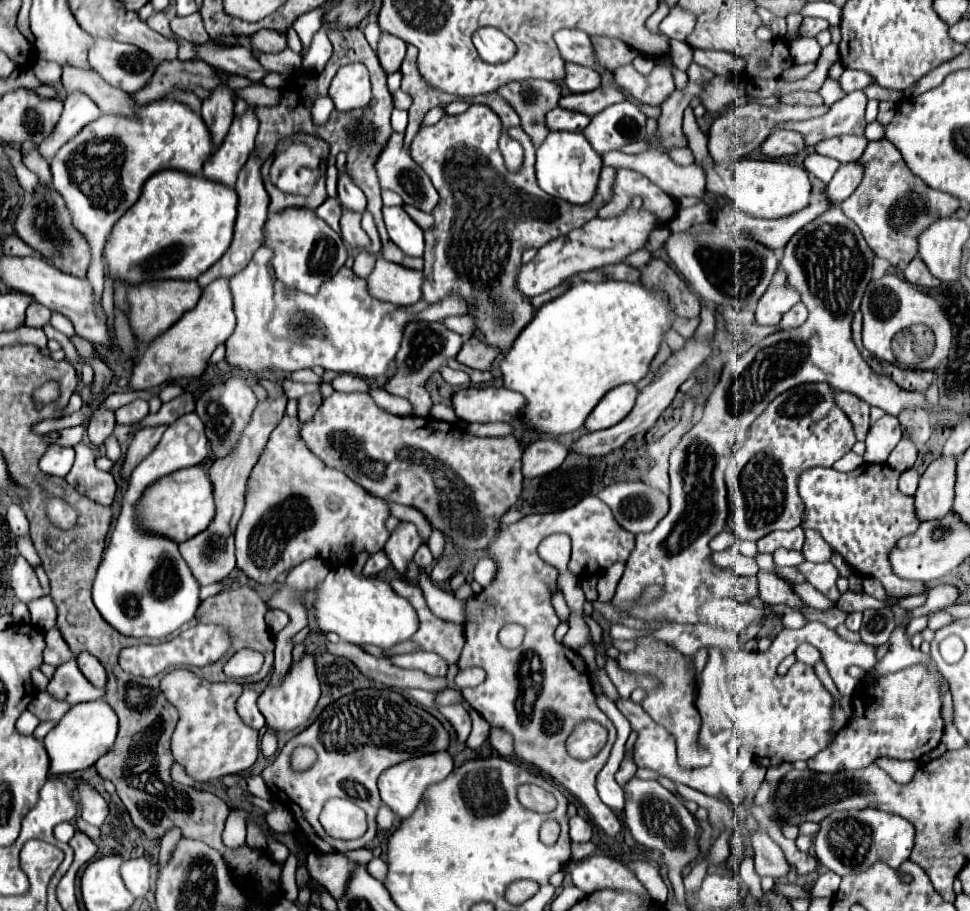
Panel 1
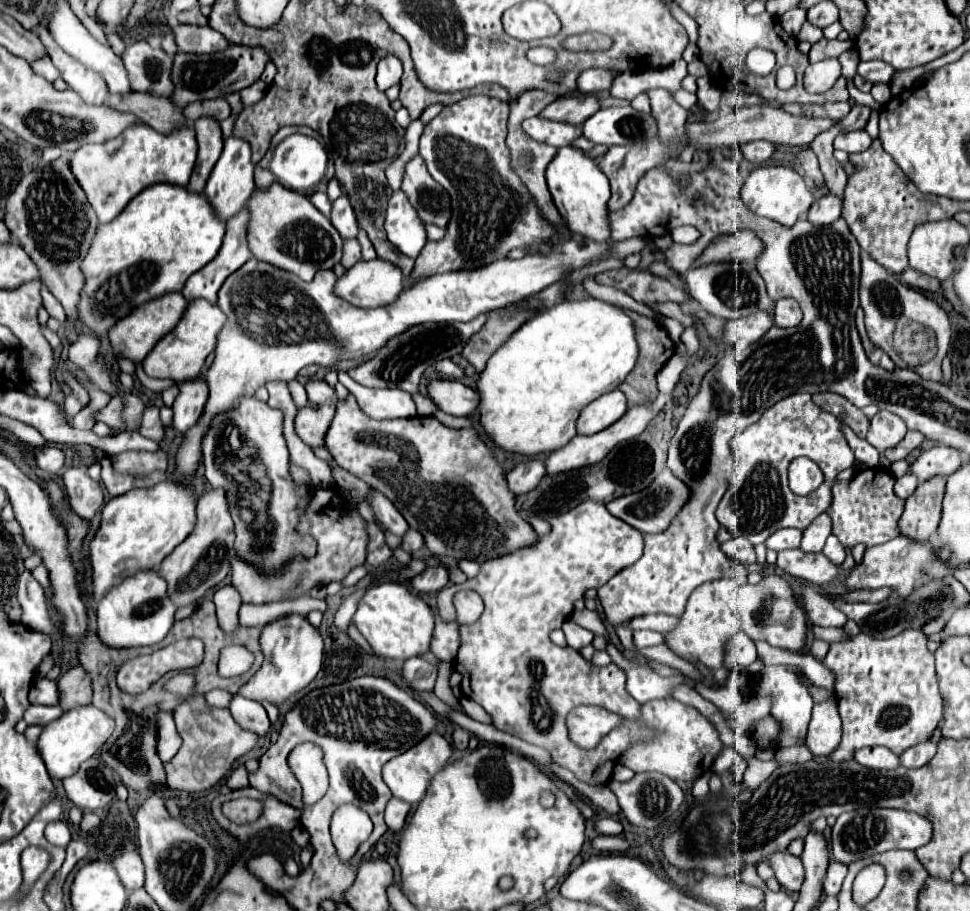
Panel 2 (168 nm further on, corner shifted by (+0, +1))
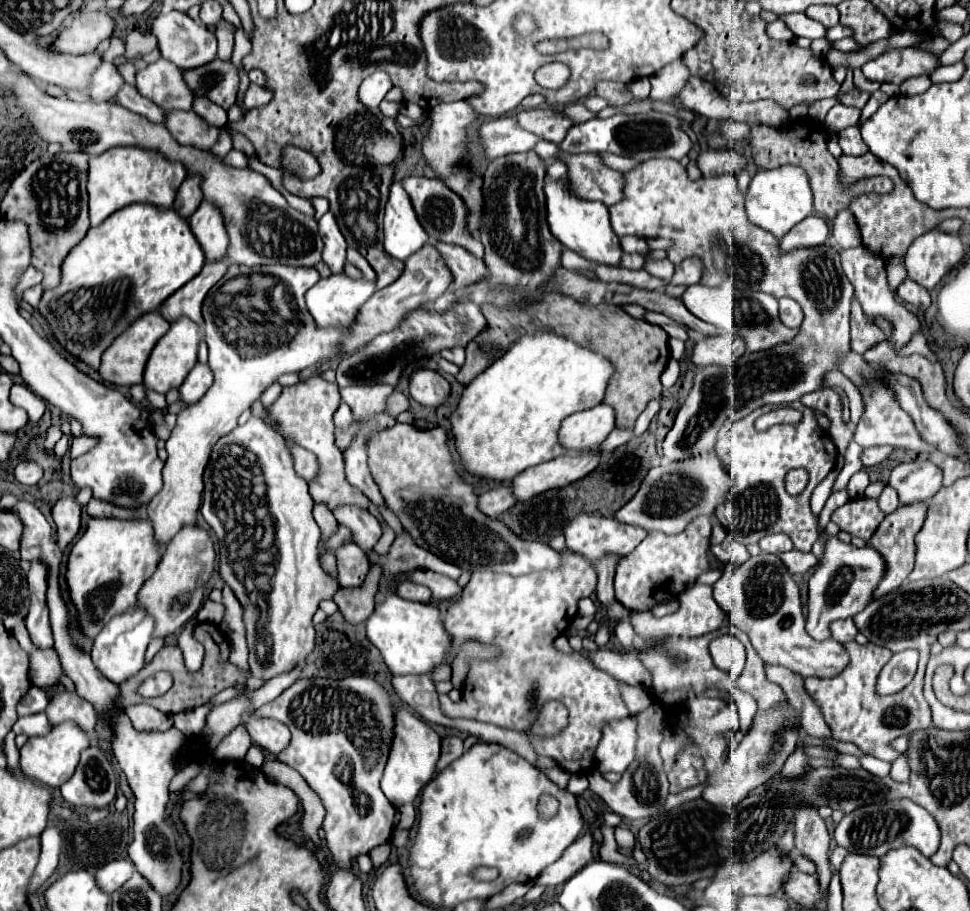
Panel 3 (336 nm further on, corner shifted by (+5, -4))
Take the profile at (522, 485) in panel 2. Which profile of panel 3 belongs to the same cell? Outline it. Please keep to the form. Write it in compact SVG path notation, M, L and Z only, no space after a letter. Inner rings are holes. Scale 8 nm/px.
M499 485L479 497L479 511L483 515L489 515L491 519L497 519L501 513L505 513L513 505L515 505L515 497L509 485Z

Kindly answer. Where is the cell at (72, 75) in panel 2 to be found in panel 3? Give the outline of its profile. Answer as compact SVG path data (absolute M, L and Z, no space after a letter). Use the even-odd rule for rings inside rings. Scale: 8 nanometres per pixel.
M103 61L99 65L99 69L93 73L93 81L87 89L87 95L91 95L93 101L109 101L113 95L117 95L117 91L121 89L123 77L119 75L117 67L113 63Z

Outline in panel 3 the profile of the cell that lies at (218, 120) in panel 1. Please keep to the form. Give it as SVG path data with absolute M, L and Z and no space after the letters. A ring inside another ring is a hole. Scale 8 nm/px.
M187 177L187 179L183 181L183 185L179 187L179 191L177 191L173 209L175 209L183 219L189 219L189 215L193 215L193 211L197 211L197 207L199 207L201 201L203 201L203 193L201 193L199 183L201 183L201 181L199 181L197 177Z

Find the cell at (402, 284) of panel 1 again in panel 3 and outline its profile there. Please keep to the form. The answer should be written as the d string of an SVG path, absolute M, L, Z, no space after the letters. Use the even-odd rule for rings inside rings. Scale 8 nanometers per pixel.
M345 273L341 275L331 275L327 279L319 279L307 293L307 307L309 313L313 315L317 327L345 327L355 321L355 315L359 307L375 293L375 283L367 279L351 279Z

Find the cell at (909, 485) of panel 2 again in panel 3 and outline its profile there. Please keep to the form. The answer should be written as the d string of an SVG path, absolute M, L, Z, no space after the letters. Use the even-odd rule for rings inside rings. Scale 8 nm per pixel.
M885 487L883 493L879 495L879 509L883 513L893 513L897 507L899 507L899 497L897 497L897 491L893 491L893 487Z

